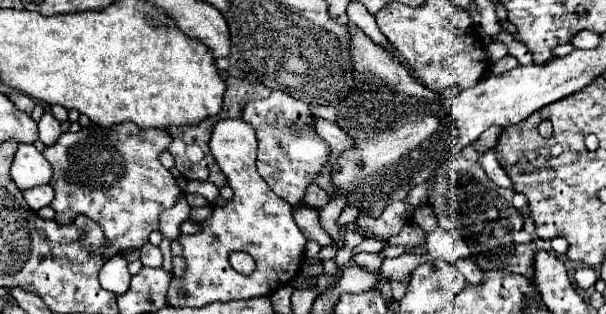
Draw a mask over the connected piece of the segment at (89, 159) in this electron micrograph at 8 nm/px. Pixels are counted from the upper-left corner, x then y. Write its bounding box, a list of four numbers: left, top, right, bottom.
[44,123,180,257]

